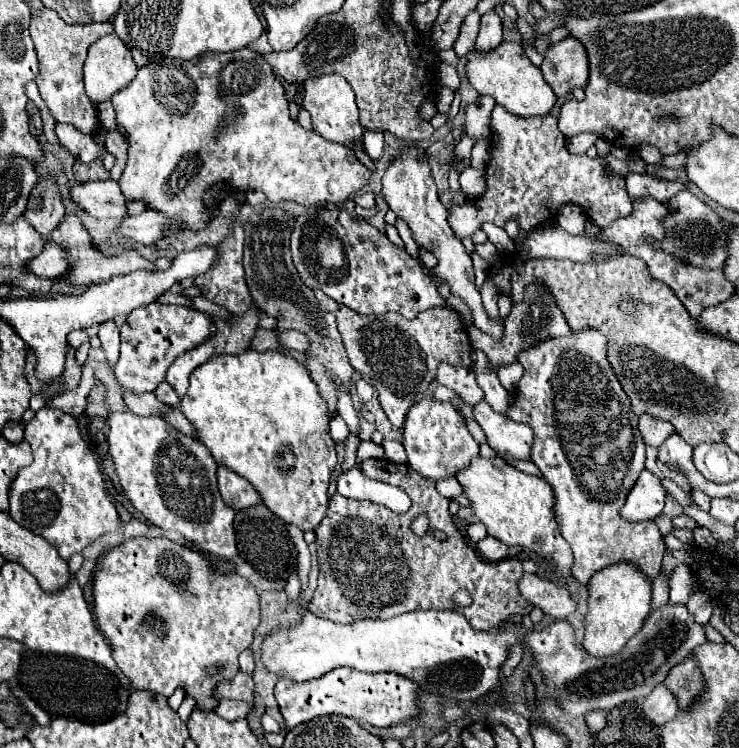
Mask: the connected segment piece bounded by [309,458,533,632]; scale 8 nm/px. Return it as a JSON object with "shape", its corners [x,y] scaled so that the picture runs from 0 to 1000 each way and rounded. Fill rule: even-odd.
{"shape":[[[494,615],[488,620],[491,631],[499,639],[532,647],[537,652],[543,652],[553,666],[556,666],[556,679],[545,687],[535,687],[526,679],[507,674],[507,671],[486,671],[486,682],[478,682],[478,666],[461,666],[461,663],[451,663],[445,668],[445,682],[442,690],[434,695],[432,706],[426,706],[426,727],[432,735],[432,783],[424,791],[424,799],[418,805],[418,816],[426,824],[434,826],[445,826],[453,832],[480,832],[488,826],[532,826],[537,821],[548,821],[548,818],[559,818],[559,816],[621,816],[632,832],[643,840],[643,842],[664,842],[670,837],[675,837],[678,832],[689,829],[691,824],[713,824],[721,816],[721,807],[716,807],[702,786],[700,778],[705,775],[708,765],[708,751],[702,746],[691,749],[678,749],[678,751],[662,751],[651,743],[643,741],[640,730],[632,727],[632,722],[627,719],[627,714],[618,709],[613,690],[608,687],[608,674],[605,666],[597,663],[589,652],[589,644],[564,634],[559,626],[553,626],[553,620],[537,620],[529,615]],[[578,684],[583,703],[578,709],[575,717],[562,717],[556,711],[556,698],[564,687]],[[621,786],[632,786],[637,789],[640,805],[637,810],[621,813],[613,807],[613,794]]]}

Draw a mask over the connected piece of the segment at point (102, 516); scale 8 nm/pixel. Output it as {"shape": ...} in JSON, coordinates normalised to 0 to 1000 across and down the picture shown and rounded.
{"shape":[[[74,545],[50,548],[47,559],[34,567],[34,588],[42,594],[47,615],[42,623],[26,628],[12,658],[12,671],[15,671],[12,687],[20,698],[69,725],[80,735],[85,749],[93,749],[101,738],[110,738],[139,711],[158,709],[158,682],[156,674],[147,668],[134,615],[129,612],[118,591],[110,586],[104,561],[96,553]]]}

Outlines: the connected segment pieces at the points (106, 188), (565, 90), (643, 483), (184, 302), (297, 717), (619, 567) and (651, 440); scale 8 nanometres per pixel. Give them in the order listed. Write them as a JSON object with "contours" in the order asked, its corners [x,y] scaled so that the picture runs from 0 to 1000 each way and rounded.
{"contours":[[[[158,241],[139,243],[115,243],[101,246],[93,254],[93,267],[120,283],[126,291],[169,291],[169,265],[161,254]]],[[[773,48],[748,59],[737,72],[732,96],[756,131],[767,128],[778,115],[792,118],[797,110],[797,80],[792,61]]],[[[870,628],[862,639],[857,655],[848,663],[846,676],[840,679],[840,690],[846,695],[884,695],[897,684],[900,676],[900,652],[894,642],[881,634],[878,628]]],[[[240,377],[234,385],[229,385],[229,390],[221,390],[221,393],[212,398],[212,404],[218,404],[218,406],[240,406],[240,409],[250,409],[250,412],[261,412],[258,398],[250,396],[248,382],[245,382],[242,377]]],[[[456,893],[429,909],[418,912],[396,912],[378,909],[372,917],[372,936],[378,941],[380,957],[386,963],[386,976],[396,971],[424,963],[429,957],[475,957],[480,963],[494,963],[505,971],[529,971],[537,965],[556,963],[570,955],[570,947],[562,941],[567,920],[562,912],[537,904],[537,901],[494,901],[478,893]]],[[[835,751],[821,757],[813,765],[802,767],[797,775],[797,802],[792,821],[792,853],[789,866],[802,877],[829,877],[835,874],[854,850],[859,850],[881,813],[881,781],[867,767],[867,762],[857,751]]],[[[878,553],[865,556],[865,575],[867,575],[867,583],[870,583],[873,594],[886,596],[886,599],[894,596],[913,578],[913,572],[905,564],[889,561],[889,559],[878,556]]]]}

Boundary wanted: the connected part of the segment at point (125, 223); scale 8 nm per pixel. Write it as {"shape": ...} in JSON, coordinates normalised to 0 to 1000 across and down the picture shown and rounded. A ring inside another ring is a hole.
{"shape":[[[200,278],[188,289],[164,294],[161,313],[172,321],[199,329],[199,326],[210,326],[221,316],[223,305],[226,305],[223,289],[215,289],[212,283]]]}

